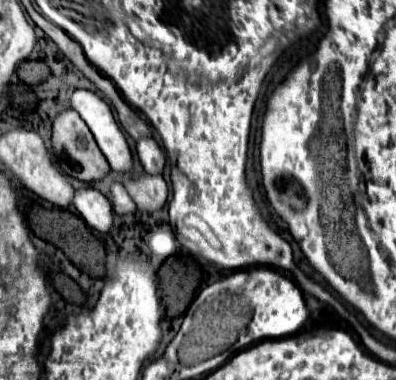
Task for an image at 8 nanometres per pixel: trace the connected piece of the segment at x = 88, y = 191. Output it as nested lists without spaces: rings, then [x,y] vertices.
[[[94,187],[76,189],[72,205],[78,209],[88,227],[106,233],[112,227],[112,205],[110,201]]]

